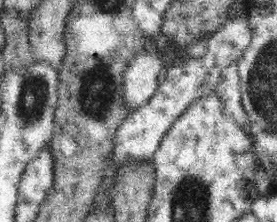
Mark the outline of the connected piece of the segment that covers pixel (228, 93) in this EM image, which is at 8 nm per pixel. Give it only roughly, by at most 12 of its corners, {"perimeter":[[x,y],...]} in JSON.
{"perimeter":[[237,60],[222,70],[214,92],[240,127],[242,106]]}

